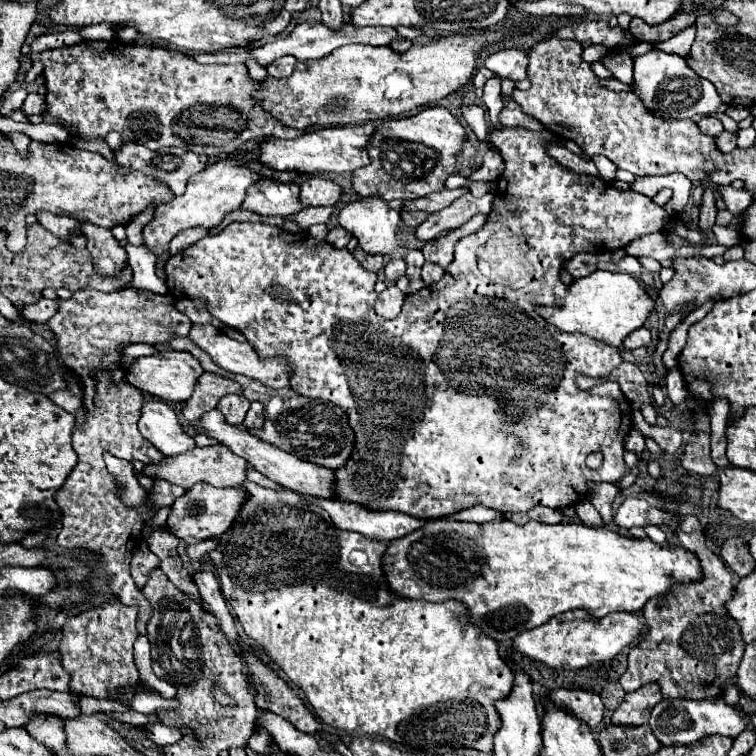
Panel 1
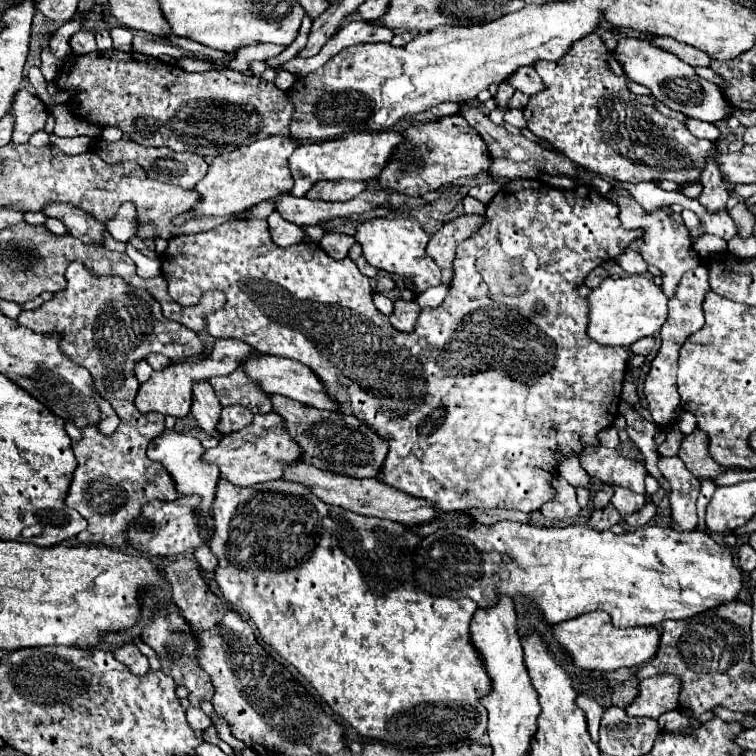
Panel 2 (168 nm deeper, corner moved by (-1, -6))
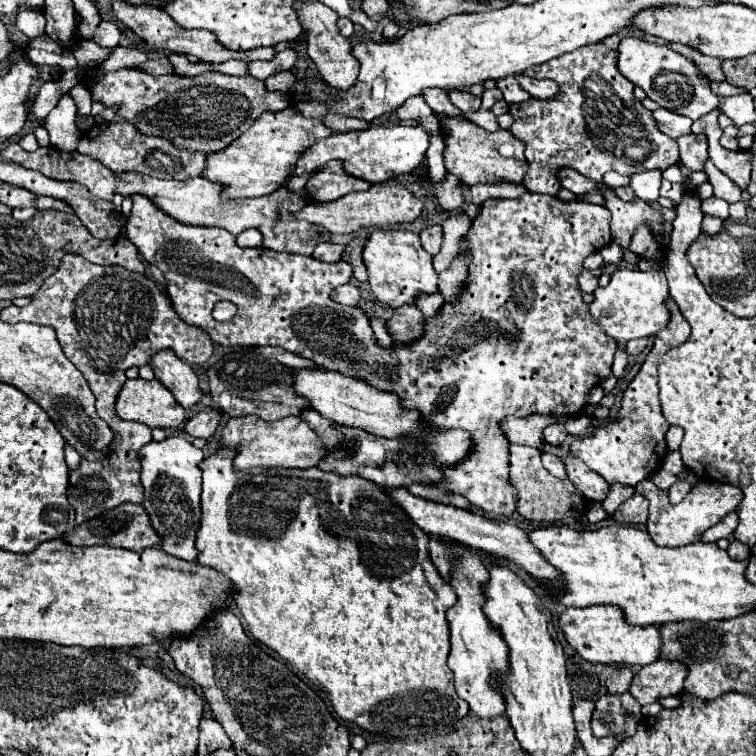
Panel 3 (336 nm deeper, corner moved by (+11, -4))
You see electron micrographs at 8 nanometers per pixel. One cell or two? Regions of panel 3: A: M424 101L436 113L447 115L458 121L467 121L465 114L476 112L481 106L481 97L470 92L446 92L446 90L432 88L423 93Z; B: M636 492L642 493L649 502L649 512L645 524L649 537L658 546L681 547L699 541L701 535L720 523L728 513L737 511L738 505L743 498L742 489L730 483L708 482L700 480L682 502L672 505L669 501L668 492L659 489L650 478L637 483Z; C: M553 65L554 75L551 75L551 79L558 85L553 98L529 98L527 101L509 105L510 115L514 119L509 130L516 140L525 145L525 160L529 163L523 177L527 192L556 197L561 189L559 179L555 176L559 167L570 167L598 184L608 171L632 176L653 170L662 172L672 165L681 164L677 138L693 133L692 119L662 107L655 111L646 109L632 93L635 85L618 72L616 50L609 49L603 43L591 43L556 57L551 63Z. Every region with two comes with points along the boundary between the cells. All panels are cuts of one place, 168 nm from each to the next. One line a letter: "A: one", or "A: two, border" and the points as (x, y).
A: two, border (449, 92), (449, 100), (464, 114)
B: one
C: two, border (653, 111), (651, 115), (658, 127), (676, 139)

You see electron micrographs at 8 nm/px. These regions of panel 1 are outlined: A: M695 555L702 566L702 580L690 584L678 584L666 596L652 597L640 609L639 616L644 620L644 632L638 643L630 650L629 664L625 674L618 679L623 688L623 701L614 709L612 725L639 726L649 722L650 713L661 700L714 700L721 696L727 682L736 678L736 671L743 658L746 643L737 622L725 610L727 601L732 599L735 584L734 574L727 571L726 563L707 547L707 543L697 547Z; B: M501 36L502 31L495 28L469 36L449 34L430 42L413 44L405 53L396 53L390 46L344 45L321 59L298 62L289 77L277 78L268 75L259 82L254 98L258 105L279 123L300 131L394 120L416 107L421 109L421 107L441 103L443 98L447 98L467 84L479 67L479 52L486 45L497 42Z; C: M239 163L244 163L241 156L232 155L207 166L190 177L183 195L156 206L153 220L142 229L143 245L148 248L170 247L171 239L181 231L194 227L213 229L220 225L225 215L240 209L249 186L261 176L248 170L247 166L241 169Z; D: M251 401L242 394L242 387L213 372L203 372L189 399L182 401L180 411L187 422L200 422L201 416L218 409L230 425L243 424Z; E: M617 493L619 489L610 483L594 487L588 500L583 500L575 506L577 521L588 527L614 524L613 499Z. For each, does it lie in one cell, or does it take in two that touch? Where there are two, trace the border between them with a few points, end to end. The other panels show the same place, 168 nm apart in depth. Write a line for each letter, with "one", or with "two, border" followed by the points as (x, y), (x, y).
A: two, border (626, 693), (635, 690), (643, 684), (655, 683), (658, 686), (662, 699)
B: one
C: one
D: two, border (241, 394), (228, 393), (224, 395), (216, 404), (216, 408)
E: two, border (587, 500), (599, 513), (603, 524)

